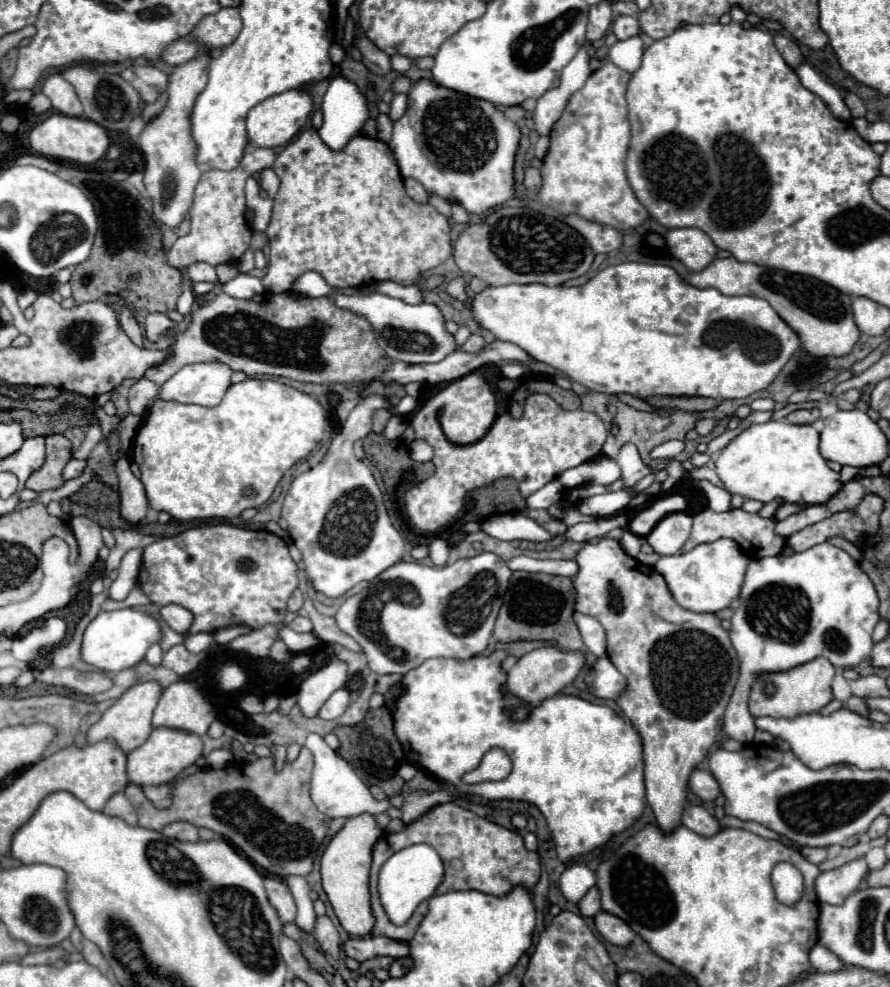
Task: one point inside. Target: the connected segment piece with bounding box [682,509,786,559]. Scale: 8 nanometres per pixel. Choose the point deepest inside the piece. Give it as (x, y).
(756, 535)

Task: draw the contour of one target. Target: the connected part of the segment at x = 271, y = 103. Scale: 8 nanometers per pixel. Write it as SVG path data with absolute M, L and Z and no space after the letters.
M290 89L284 93L272 95L264 99L262 103L258 103L254 109L250 109L248 119L246 119L248 141L254 143L256 147L270 147L270 149L286 145L300 133L310 113L312 113L312 97L304 89Z

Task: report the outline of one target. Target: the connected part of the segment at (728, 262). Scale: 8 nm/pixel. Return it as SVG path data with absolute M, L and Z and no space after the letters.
M726 257L714 259L706 269L698 273L690 273L686 277L686 283L694 287L714 287L724 295L754 295L766 299L780 315L780 319L786 321L790 329L800 337L802 349L814 357L844 357L860 339L860 331L852 317L852 299L812 277L792 275L754 263L738 263L734 257Z

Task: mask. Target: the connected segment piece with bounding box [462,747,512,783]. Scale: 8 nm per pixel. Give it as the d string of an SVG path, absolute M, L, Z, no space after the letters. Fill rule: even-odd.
M494 747L494 749L490 749L490 751L484 755L482 763L480 763L474 771L466 773L462 779L464 779L466 783L502 781L502 779L506 779L506 775L510 773L510 767L512 767L512 763L510 763L506 751Z

